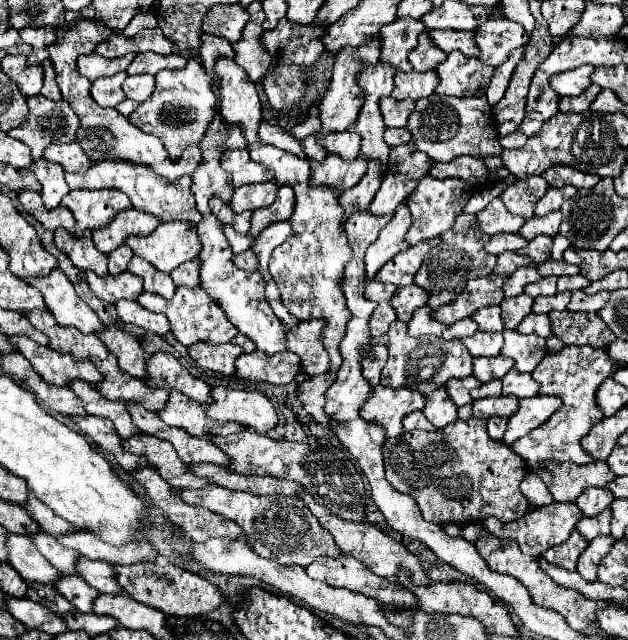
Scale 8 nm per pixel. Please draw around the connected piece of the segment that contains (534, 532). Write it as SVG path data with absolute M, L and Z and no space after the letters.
M553 502L553 504L549 504L549 506L539 506L535 512L525 514L525 516L519 518L519 520L513 520L513 522L503 524L503 522L499 522L497 518L485 518L485 520L481 522L481 526L487 528L487 530L489 530L491 534L495 534L497 538L511 538L511 540L515 540L515 542L519 544L519 548L521 548L523 554L529 554L529 556L539 558L539 556L541 556L543 552L547 552L551 546L563 544L563 542L571 536L575 524L577 524L581 518L583 518L583 512L579 510L579 506L577 506L575 502L565 502L565 504Z

